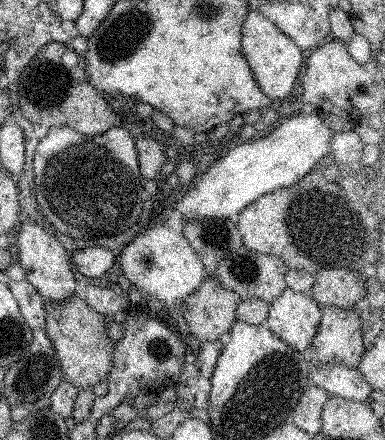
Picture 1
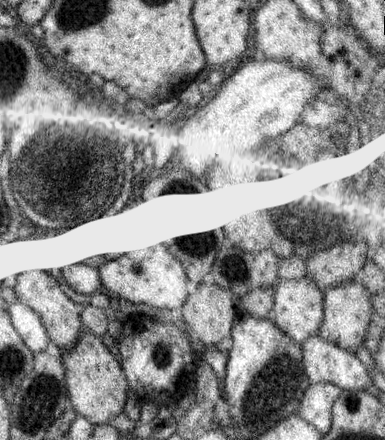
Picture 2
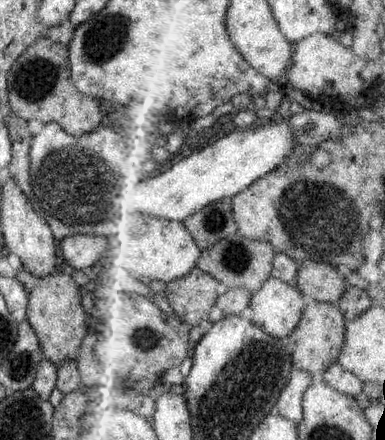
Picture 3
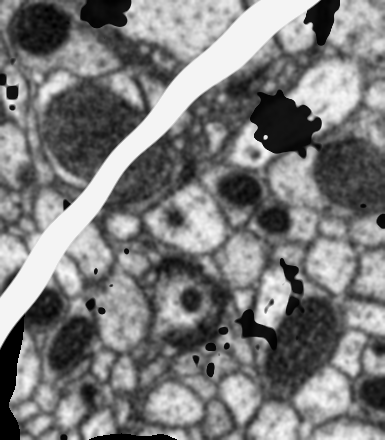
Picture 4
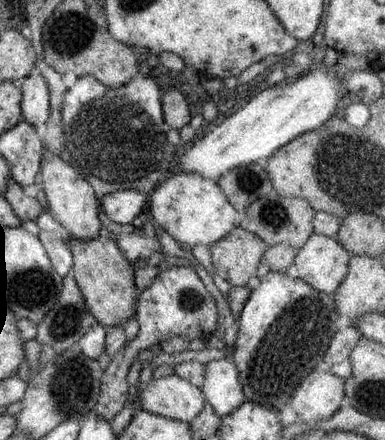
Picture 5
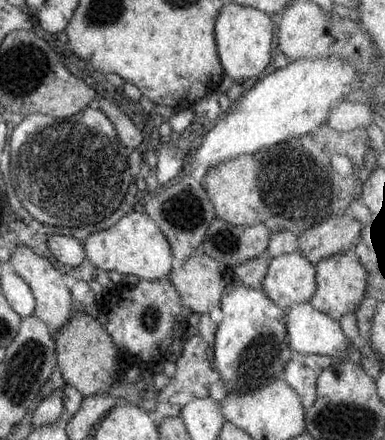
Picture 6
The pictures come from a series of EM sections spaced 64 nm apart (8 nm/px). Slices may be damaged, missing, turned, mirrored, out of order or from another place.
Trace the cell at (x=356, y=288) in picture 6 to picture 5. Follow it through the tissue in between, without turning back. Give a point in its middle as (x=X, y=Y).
(x=367, y=290)

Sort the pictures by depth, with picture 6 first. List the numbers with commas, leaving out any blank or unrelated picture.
6, 2, 4, 1, 5, 3

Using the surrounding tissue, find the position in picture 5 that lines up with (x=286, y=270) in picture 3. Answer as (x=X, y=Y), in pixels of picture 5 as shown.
(x=328, y=228)

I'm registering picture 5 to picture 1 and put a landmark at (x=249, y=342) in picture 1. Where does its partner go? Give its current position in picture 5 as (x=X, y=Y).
(x=278, y=285)

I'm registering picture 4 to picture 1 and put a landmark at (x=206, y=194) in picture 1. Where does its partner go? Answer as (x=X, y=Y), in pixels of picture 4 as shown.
(x=237, y=153)

